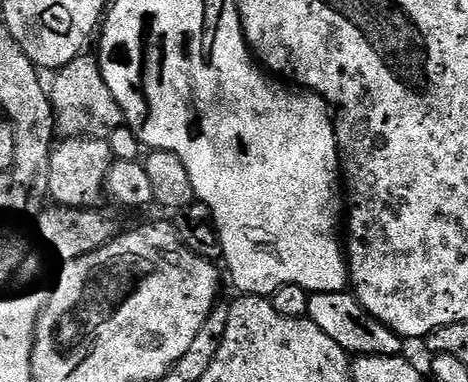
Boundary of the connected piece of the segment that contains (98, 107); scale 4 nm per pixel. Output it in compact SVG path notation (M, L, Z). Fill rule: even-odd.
M89 52L78 54L75 60L71 60L66 66L52 75L53 86L48 87L49 101L53 103L55 115L55 130L61 138L104 138L106 140L115 132L115 128L126 125L123 112L119 108L119 100L111 96L111 88L107 88L107 80L103 80L100 61L93 58Z

